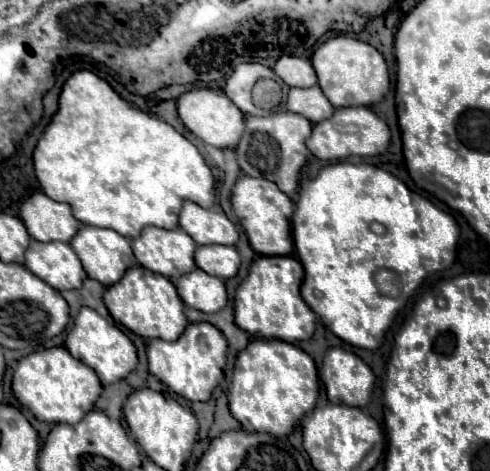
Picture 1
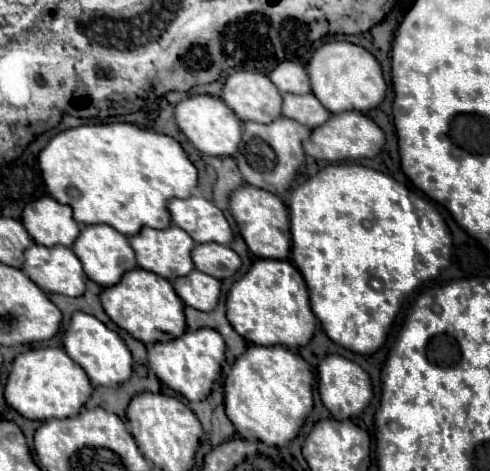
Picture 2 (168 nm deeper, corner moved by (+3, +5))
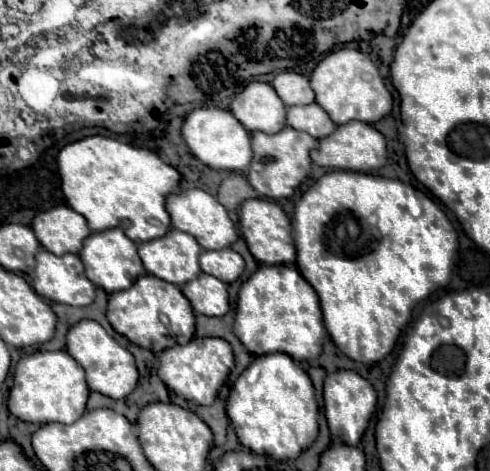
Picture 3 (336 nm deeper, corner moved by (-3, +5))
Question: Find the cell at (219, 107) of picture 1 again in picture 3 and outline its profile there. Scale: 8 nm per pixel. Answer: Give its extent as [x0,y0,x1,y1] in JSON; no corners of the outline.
[183,107,251,173]

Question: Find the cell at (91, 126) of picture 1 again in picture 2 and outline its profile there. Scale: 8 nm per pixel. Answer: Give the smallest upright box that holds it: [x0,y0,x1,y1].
[39,123,197,237]

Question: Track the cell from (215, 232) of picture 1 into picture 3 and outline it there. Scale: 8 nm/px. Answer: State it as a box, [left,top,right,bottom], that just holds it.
[167,189,237,249]

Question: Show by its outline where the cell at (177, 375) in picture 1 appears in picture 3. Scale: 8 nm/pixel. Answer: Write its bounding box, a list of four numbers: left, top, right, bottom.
[159,337,233,405]

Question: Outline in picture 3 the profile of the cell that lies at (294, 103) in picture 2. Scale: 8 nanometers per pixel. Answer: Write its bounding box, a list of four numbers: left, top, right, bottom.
[287,103,337,139]

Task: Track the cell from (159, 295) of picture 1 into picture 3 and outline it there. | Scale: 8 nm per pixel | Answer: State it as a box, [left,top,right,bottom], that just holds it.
[107,275,195,353]

